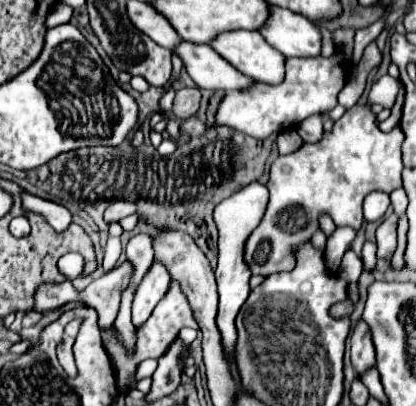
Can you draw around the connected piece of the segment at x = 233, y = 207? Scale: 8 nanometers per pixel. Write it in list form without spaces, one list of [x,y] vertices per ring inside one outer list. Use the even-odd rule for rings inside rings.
[[[250,183],[246,187],[242,187],[242,191],[238,191],[236,195],[228,197],[226,201],[218,203],[214,209],[214,221],[218,225],[220,237],[218,237],[218,267],[216,267],[216,283],[218,283],[218,295],[220,295],[220,303],[218,303],[218,317],[216,317],[216,325],[222,337],[222,347],[226,349],[226,359],[228,363],[236,361],[236,325],[234,319],[240,311],[240,307],[244,305],[248,293],[250,293],[250,269],[244,267],[244,241],[248,239],[248,235],[252,233],[252,229],[260,223],[260,217],[264,215],[268,203],[268,189],[260,183]]]

